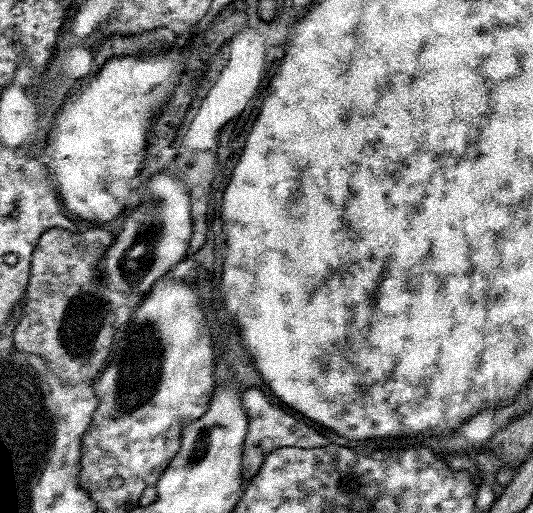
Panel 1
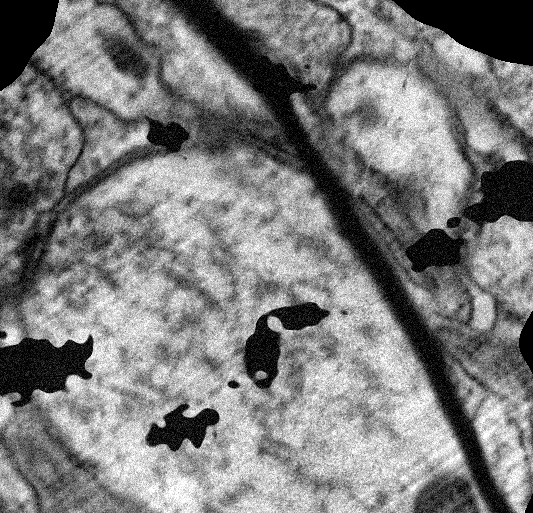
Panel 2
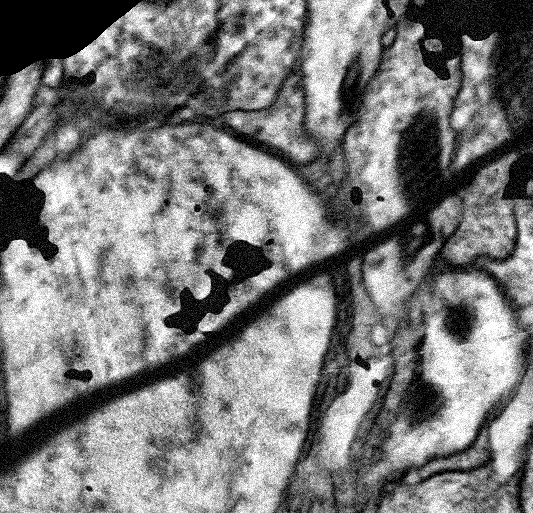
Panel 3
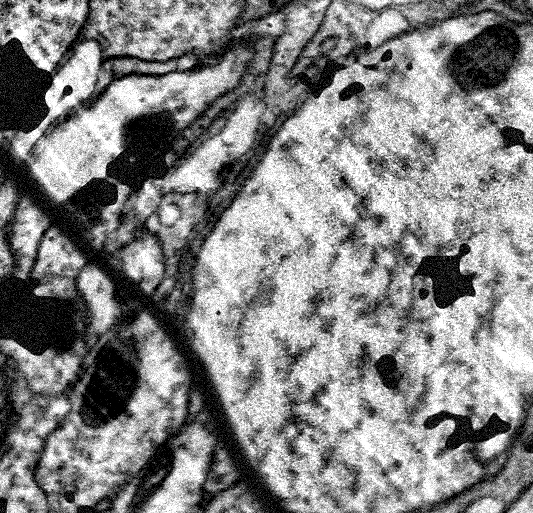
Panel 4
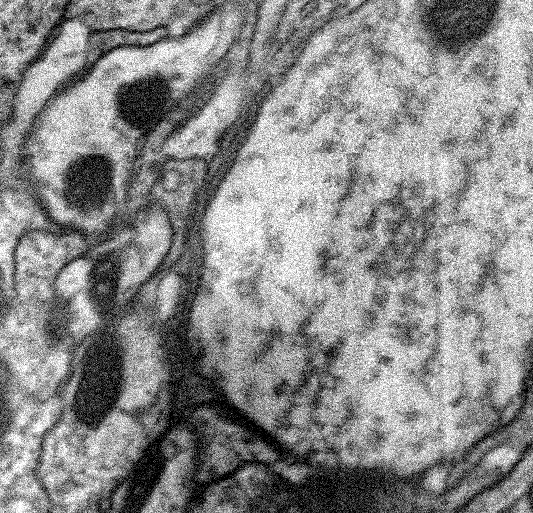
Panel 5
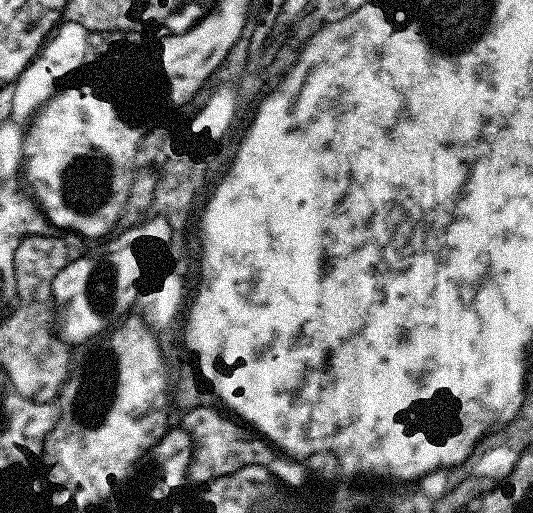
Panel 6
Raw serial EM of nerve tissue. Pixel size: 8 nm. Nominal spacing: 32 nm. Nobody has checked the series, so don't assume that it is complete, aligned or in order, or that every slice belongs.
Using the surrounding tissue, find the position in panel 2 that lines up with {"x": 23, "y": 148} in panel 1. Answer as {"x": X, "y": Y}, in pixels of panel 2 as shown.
{"x": 429, "y": 52}

